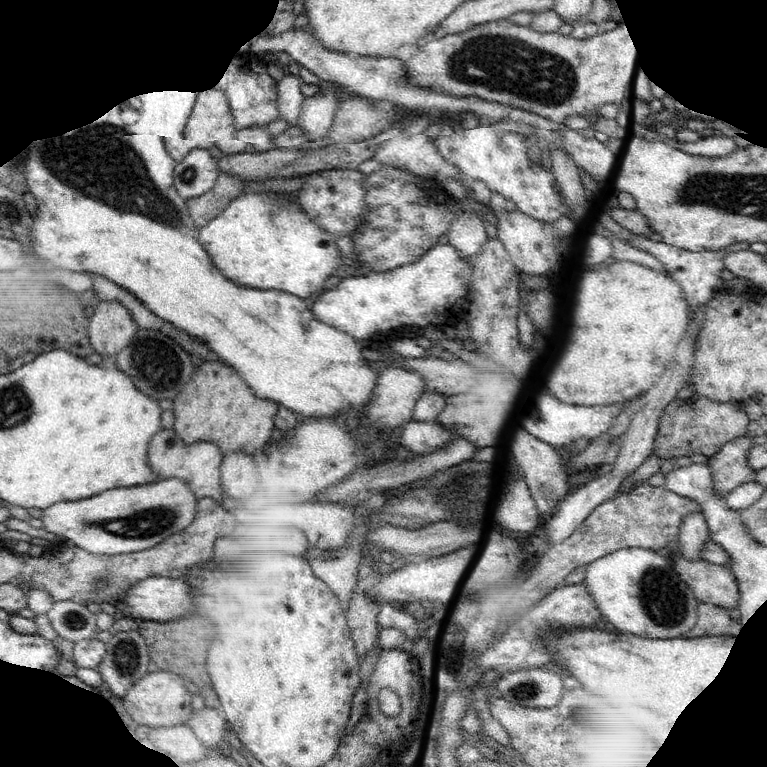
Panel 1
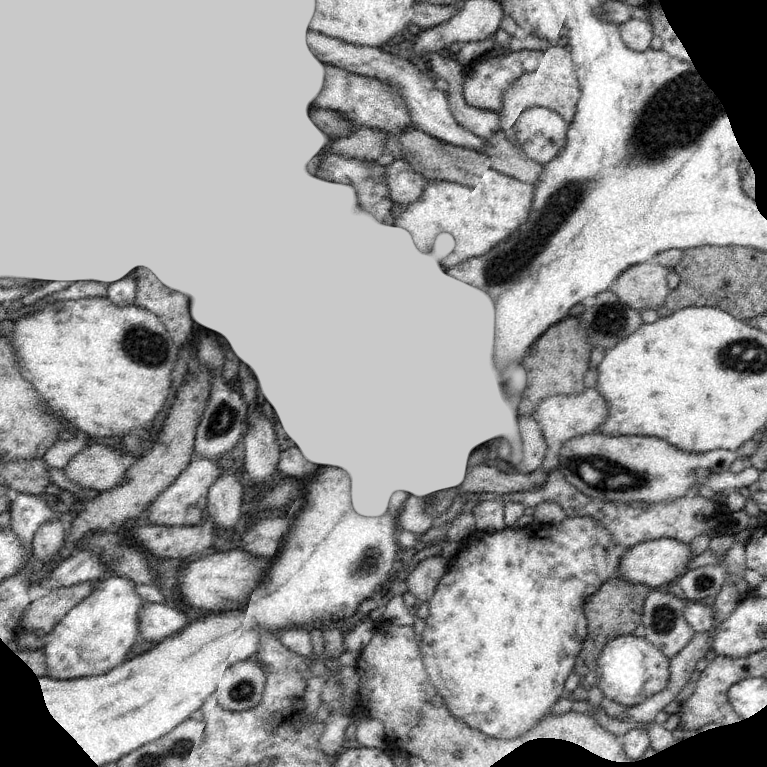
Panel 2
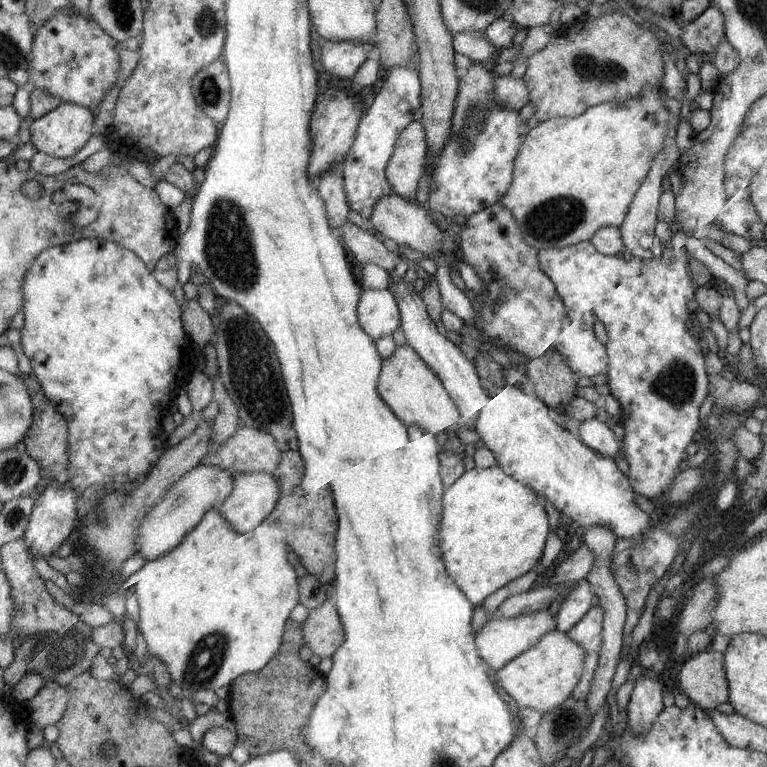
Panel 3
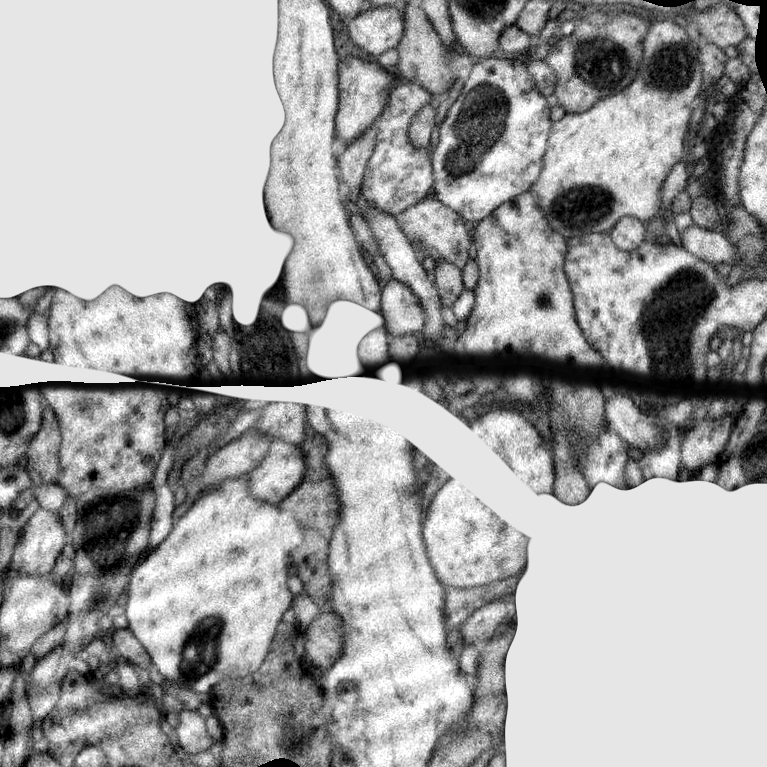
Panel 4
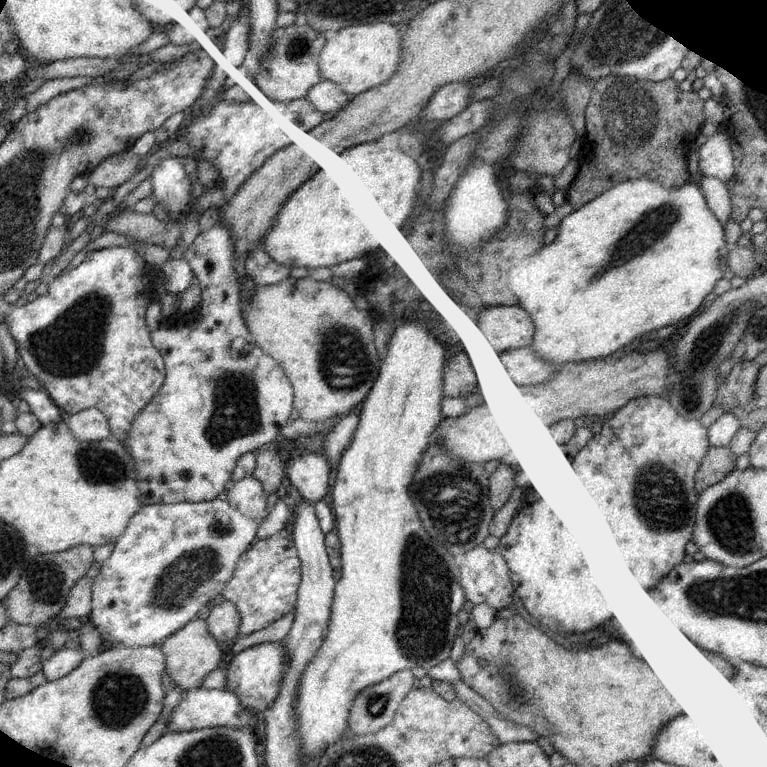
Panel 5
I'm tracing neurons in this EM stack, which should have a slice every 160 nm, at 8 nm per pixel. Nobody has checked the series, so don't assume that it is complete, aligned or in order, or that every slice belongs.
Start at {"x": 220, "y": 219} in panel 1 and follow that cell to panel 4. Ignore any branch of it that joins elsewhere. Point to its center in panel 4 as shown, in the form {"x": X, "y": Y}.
{"x": 483, "y": 525}

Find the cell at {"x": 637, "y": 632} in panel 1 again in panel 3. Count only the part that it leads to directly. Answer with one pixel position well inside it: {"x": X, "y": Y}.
{"x": 342, "y": 10}

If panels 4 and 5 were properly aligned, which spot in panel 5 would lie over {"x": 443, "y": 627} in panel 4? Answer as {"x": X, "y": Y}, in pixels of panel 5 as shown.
{"x": 452, "y": 122}

